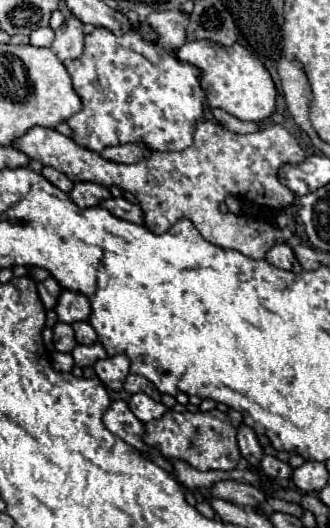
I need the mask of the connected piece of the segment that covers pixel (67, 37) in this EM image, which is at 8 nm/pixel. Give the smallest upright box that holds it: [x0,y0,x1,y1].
[52,16,84,62]

